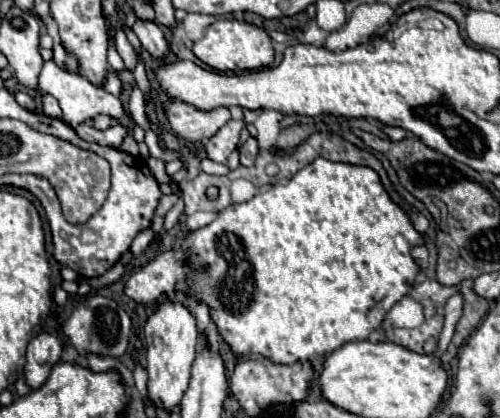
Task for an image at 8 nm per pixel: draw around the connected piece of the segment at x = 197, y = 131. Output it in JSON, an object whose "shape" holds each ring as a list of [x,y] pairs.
{"shape":[[[179,100],[165,102],[163,112],[169,120],[173,134],[193,144],[201,144],[209,140],[211,134],[215,134],[223,124],[231,120],[231,112],[227,108],[215,108],[205,112]]]}

